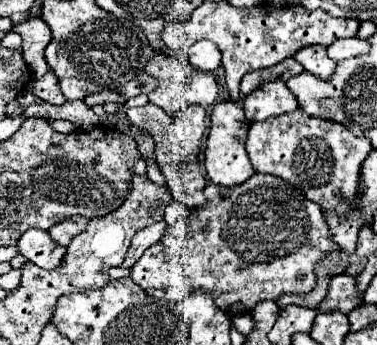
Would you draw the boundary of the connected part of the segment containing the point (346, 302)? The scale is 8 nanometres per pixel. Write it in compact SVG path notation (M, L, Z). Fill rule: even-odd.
M335 275L329 281L329 291L325 295L325 299L319 303L317 313L321 311L341 311L341 313L349 313L353 311L359 303L357 303L357 289L355 289L355 279L351 275Z

